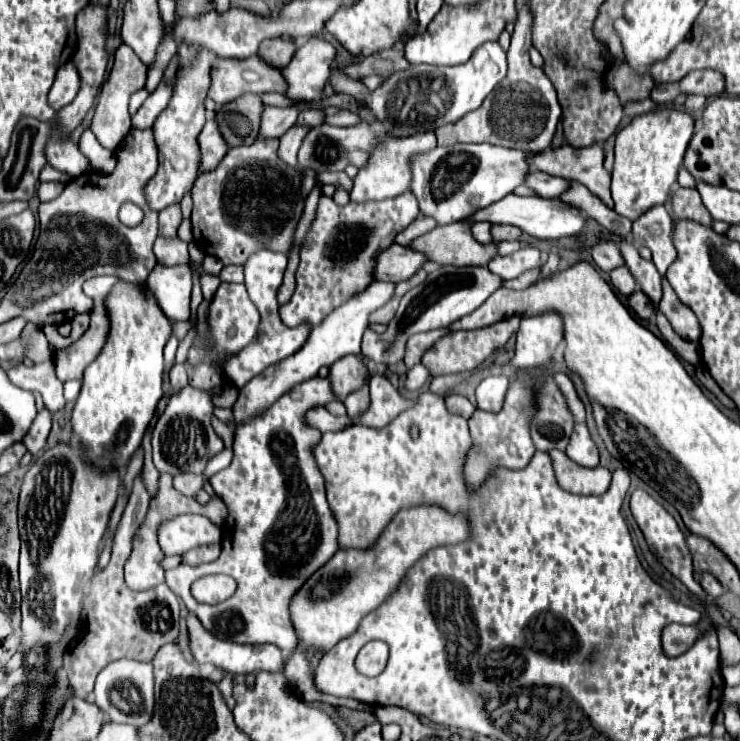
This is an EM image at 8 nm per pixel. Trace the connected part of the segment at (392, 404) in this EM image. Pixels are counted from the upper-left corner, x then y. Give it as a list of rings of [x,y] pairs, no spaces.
[[[373,375],[369,387],[371,387],[371,405],[367,411],[351,419],[351,423],[355,425],[381,429],[389,425],[399,413],[415,407],[415,399],[401,395],[385,375]]]

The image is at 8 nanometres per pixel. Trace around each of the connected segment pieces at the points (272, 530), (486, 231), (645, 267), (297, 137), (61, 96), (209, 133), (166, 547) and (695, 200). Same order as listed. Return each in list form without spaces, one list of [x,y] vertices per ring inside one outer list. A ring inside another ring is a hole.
[[[316,375],[311,379],[297,384],[287,393],[281,395],[275,405],[271,405],[265,413],[259,417],[247,419],[243,425],[235,429],[235,445],[233,445],[233,461],[229,469],[223,469],[223,473],[217,473],[215,477],[209,479],[211,487],[215,493],[225,501],[227,505],[227,519],[225,519],[225,535],[223,535],[223,551],[219,559],[203,565],[179,565],[171,571],[167,571],[167,585],[169,589],[181,597],[185,607],[199,617],[199,621],[215,633],[219,639],[235,641],[235,643],[249,643],[249,645],[261,645],[261,643],[271,643],[277,645],[283,653],[299,653],[303,651],[311,675],[315,677],[317,665],[323,659],[323,651],[315,651],[313,647],[303,647],[299,641],[289,605],[293,595],[305,585],[307,577],[311,577],[317,569],[321,569],[337,551],[339,551],[339,525],[337,519],[327,503],[325,497],[325,479],[319,471],[319,465],[315,463],[315,453],[313,449],[321,441],[321,433],[317,429],[311,429],[303,421],[303,413],[307,409],[316,406],[325,406],[327,402],[335,400],[335,395],[331,389],[328,377]],[[211,573],[225,573],[231,575],[237,581],[237,591],[233,597],[229,597],[223,603],[217,605],[203,605],[193,599],[189,593],[191,583],[197,577],[211,575]]]
[[[483,221],[483,223],[475,223],[471,227],[471,233],[473,237],[479,241],[479,243],[493,243],[493,237],[491,237],[491,223]]]
[[[631,239],[620,241],[620,250],[625,263],[635,277],[639,288],[645,293],[657,307],[662,298],[661,275],[658,273],[652,261],[643,259]]]
[[[293,127],[289,129],[281,139],[279,139],[279,159],[285,161],[291,167],[297,167],[297,151],[299,151],[299,141],[303,141],[303,137],[307,135],[309,129],[303,127]]]
[[[69,61],[55,75],[55,83],[49,93],[51,107],[63,109],[65,105],[69,105],[73,101],[73,97],[79,93],[79,87],[81,87],[81,77],[77,73],[77,67]]]
[[[215,117],[207,119],[201,135],[199,135],[199,147],[201,147],[201,173],[207,169],[213,169],[213,165],[217,165],[221,161],[221,157],[227,153],[229,145],[225,141],[225,137],[219,131],[219,125],[215,121]]]
[[[177,515],[159,529],[159,545],[165,555],[181,555],[179,547],[199,547],[203,543],[219,543],[221,531],[205,515]]]
[[[677,187],[677,191],[671,197],[671,207],[673,207],[673,223],[687,219],[687,221],[699,223],[703,227],[713,227],[713,217],[707,211],[707,207],[703,205],[697,189]]]

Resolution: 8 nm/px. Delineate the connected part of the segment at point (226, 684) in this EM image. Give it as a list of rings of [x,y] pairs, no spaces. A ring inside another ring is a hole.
[[[225,675],[225,677],[223,677],[223,679],[219,682],[219,689],[221,689],[223,697],[227,699],[227,705],[229,705],[229,709],[233,709],[235,707],[232,681],[233,685],[235,685],[235,681],[237,681],[237,675]]]

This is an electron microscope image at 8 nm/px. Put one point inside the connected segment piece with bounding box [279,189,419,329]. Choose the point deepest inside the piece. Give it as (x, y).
(338, 255)

